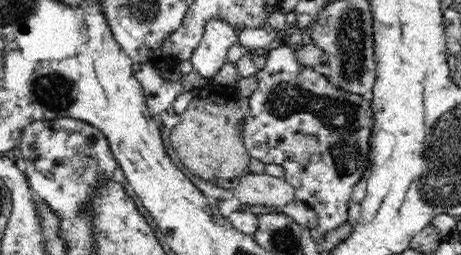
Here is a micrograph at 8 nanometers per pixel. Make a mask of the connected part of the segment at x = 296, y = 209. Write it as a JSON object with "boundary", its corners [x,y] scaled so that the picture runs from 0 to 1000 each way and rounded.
{"boundary":[[[629,792],[627,800],[614,808],[575,808],[575,804],[549,804],[549,800],[527,800],[514,827],[538,831],[544,839],[568,843],[584,835],[605,835],[610,843],[623,843],[631,863],[638,863],[649,890],[659,902],[662,894],[688,898],[690,894],[690,847],[683,839],[683,827],[662,796],[653,792]]]}

